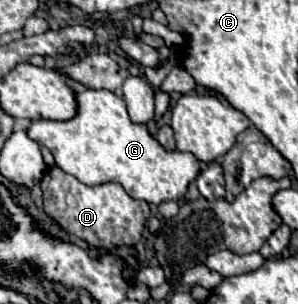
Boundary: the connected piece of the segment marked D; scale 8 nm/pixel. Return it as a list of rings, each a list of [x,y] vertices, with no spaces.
[[[51,167],[41,179],[43,209],[45,213],[67,233],[77,239],[87,241],[91,247],[113,251],[117,247],[131,247],[141,239],[143,227],[149,219],[149,205],[145,201],[133,199],[125,193],[119,183],[103,185],[83,185],[73,175],[67,175],[59,167]]]

